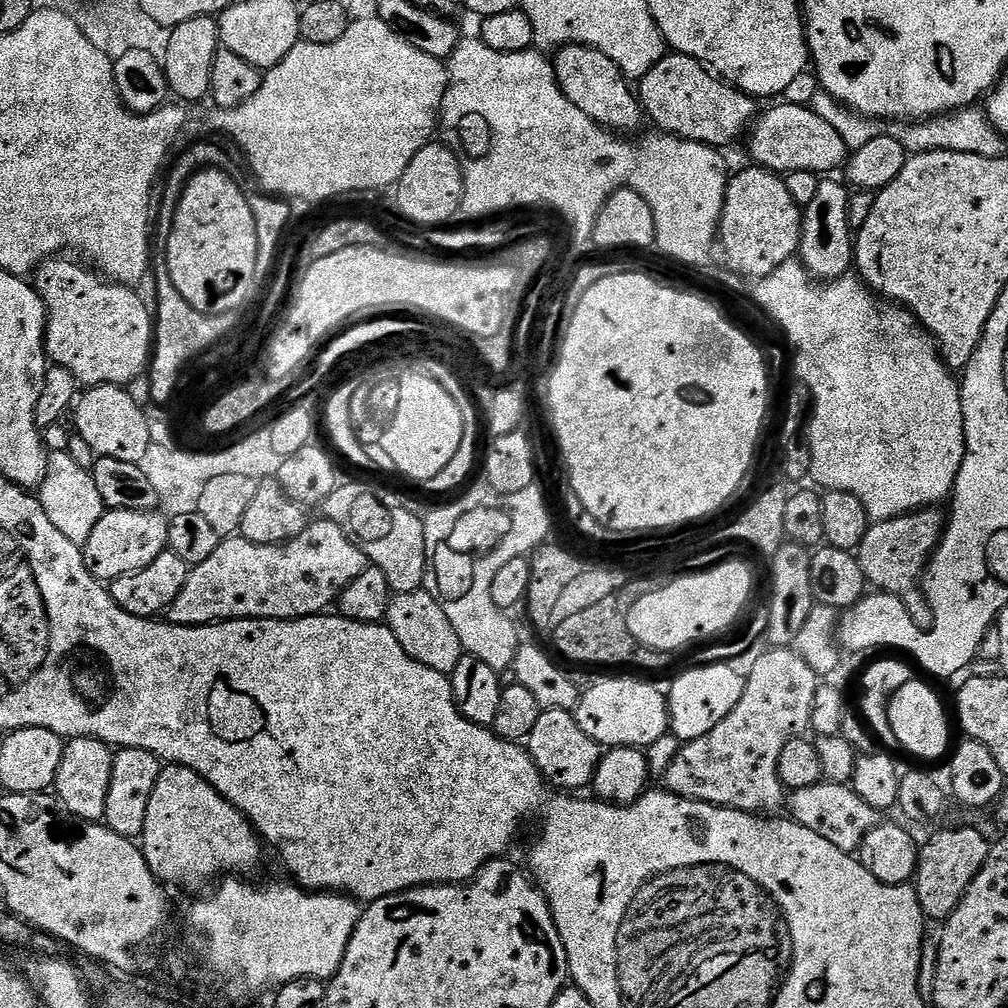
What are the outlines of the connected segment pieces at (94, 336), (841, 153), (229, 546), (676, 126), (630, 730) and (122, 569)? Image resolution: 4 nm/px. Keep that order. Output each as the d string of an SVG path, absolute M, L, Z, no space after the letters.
M49 258L34 273L34 287L44 299L44 309L48 312L44 346L49 361L57 368L66 369L80 386L131 385L131 380L136 380L139 376L141 379L145 375L150 364L154 343L154 316L149 305L148 308L144 305L144 300L136 293L135 287L101 278L83 263L75 264L72 260L64 259L68 258Z
M776 102L773 108L768 108L759 113L758 119L751 125L750 137L752 136L752 141L749 142L748 148L752 151L752 156L757 165L762 168L767 168L769 172L774 172L777 174L787 174L789 172L815 172L817 174L832 174L835 168L843 169L847 165L848 158L850 155L850 149L846 146L846 142L842 142L841 136L838 134L838 130L834 130L834 126L830 126L830 122L826 122L826 118L818 118L818 114L813 112L811 107L805 106L804 108L800 104L780 104L784 102Z
M319 518L312 525L301 527L300 533L293 536L290 540L283 543L272 545L255 545L254 542L243 538L224 538L221 539L218 550L214 550L214 554L210 554L210 558L206 558L206 562L195 565L189 571L186 578L186 586L182 586L182 590L178 594L178 598L172 603L172 607L168 609L166 616L171 623L174 624L218 624L222 620L297 620L303 616L319 616L325 610L337 603L340 599L341 592L346 586L350 586L350 582L354 582L354 578L358 578L358 574L362 574L364 569L369 567L368 557L354 541L346 535L344 531L338 527L333 520L327 518Z
M665 54L657 64L650 69L650 71L638 81L638 99L640 101L640 107L648 116L657 124L659 131L661 133L678 136L682 140L693 140L699 144L710 144L713 148L720 150L723 149L723 144L732 144L740 135L747 133L749 131L750 125L757 119L758 107L756 108L757 101L751 96L747 96L745 92L739 92L737 88L732 87L726 81L721 80L719 76L713 74L709 69L705 68L703 64L699 64L694 58L689 56L682 56L679 54Z
M616 676L613 680L600 680L597 684L592 684L589 688L583 689L580 703L575 710L575 718L578 726L605 749L613 748L638 748L646 750L658 738L669 735L668 702L665 693L655 688L652 684L647 684L644 680L623 680Z
M107 509L98 526L90 530L90 538L82 545L90 574L94 574L98 581L111 582L150 566L150 562L154 562L154 558L168 547L168 521L169 517L163 516L160 510Z

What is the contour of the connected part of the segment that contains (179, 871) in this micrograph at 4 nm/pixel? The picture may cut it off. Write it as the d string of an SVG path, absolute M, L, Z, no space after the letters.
M173 763L161 767L154 794L150 794L150 806L146 806L144 834L139 837L138 843L157 880L168 886L181 884L184 888L204 884L215 876L248 874L244 872L252 872L259 866L262 849L256 829L234 805L226 802L226 798L222 798L222 794L218 794L218 790L214 790L214 786L210 786L210 782L203 780L194 770Z

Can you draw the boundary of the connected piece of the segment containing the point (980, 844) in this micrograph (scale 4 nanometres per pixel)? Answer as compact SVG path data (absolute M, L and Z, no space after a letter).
M944 828L936 832L920 848L920 861L916 867L914 887L918 902L929 921L943 922L962 902L970 882L982 870L988 857L990 840L976 828Z

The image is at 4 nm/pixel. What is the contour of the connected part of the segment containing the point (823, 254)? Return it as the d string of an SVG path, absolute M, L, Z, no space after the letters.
M836 178L821 179L818 194L814 194L814 199L810 203L803 205L800 222L798 260L820 282L836 280L840 276L847 275L854 264L854 232L848 227L848 197L850 192L843 183L840 185L838 181L832 179Z

